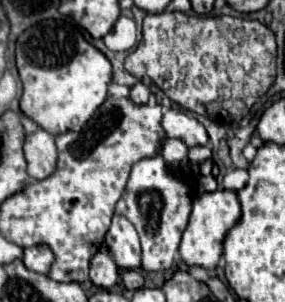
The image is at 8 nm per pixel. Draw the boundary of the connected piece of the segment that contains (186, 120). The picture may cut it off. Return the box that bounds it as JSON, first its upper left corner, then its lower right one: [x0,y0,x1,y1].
[162,110,208,146]

